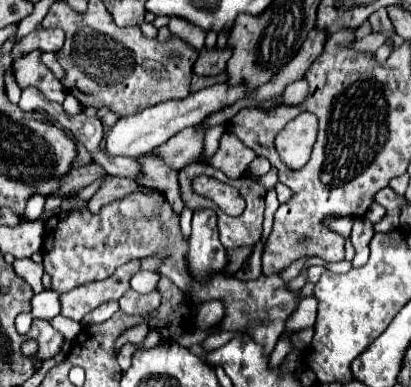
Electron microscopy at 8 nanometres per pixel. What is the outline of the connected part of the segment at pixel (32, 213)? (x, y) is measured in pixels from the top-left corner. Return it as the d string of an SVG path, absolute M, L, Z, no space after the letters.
M40 193L32 195L32 197L28 199L28 203L26 203L26 213L24 213L24 217L26 217L26 219L30 219L30 221L38 219L38 217L42 215L42 209L44 209L44 201L46 201L46 197L42 197Z

